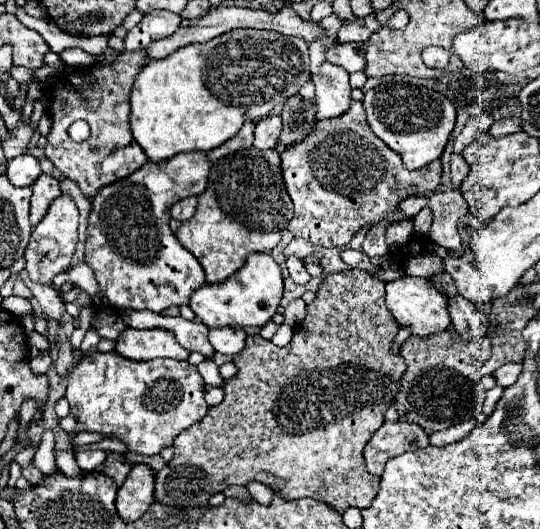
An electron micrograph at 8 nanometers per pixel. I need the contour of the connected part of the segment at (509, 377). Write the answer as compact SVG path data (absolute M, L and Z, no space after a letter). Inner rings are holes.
M506 363L506 365L502 365L500 369L496 369L496 371L492 373L492 377L496 379L496 383L498 383L500 387L510 387L510 385L518 379L520 371L522 371L522 363Z

